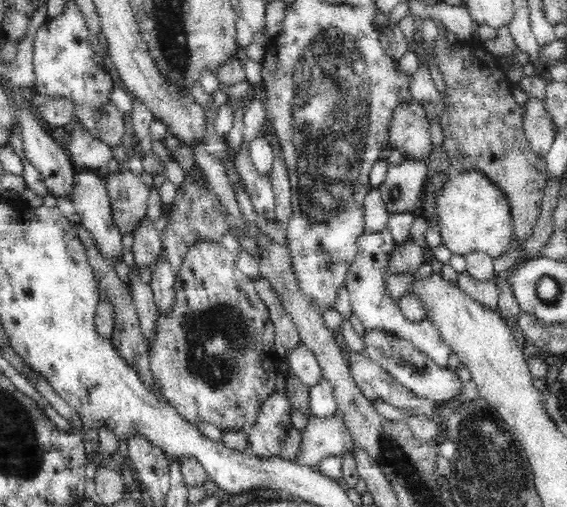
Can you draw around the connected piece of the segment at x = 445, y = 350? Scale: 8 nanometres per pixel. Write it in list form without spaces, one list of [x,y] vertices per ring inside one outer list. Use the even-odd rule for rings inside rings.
[[[389,229],[378,232],[365,232],[357,243],[357,255],[350,265],[344,285],[350,293],[352,312],[361,320],[365,330],[382,331],[382,334],[394,335],[394,338],[409,342],[427,358],[443,369],[448,367],[450,348],[442,342],[441,335],[435,331],[431,322],[411,322],[401,311],[399,300],[393,299],[387,291],[385,275],[389,271],[389,257],[395,249],[395,240]]]

